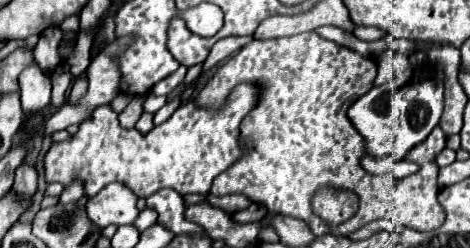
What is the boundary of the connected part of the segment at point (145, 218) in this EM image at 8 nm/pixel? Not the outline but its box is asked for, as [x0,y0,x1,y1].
[134,208,156,232]

